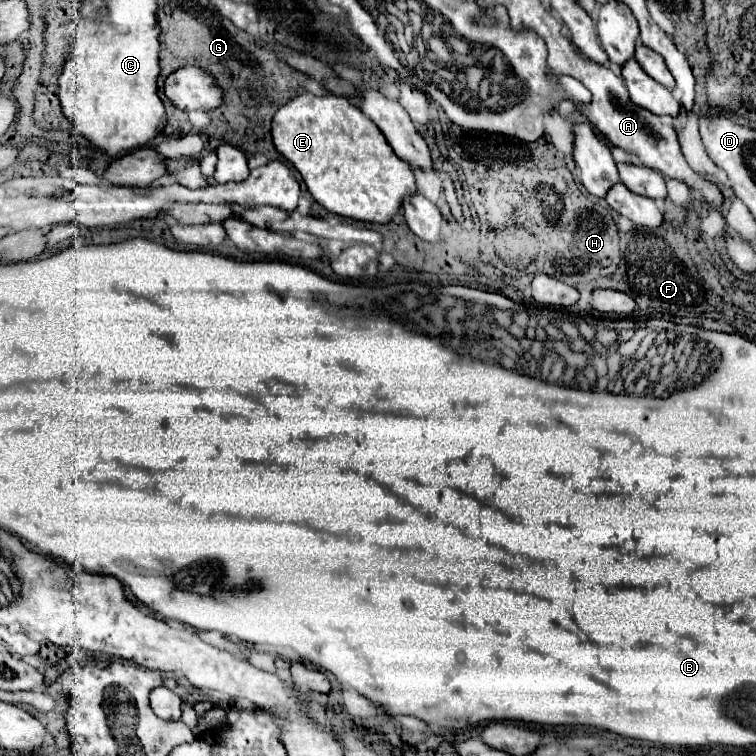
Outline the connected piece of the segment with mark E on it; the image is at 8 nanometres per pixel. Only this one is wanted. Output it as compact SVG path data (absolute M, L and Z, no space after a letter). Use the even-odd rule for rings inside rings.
M308 92L294 96L272 118L272 142L274 142L274 148L278 150L278 154L282 154L288 162L292 162L294 168L302 174L310 194L326 210L340 214L340 216L350 216L356 220L388 224L392 220L392 216L398 212L398 208L402 206L404 220L418 238L422 238L426 242L442 240L444 216L424 196L414 194L416 182L414 182L414 172L410 170L410 166L394 154L394 150L388 146L388 142L386 142L384 134L378 130L378 126L374 122L370 122L370 118L364 116L364 112L360 108L350 104L348 98L334 96L334 94L316 96L316 94L308 94Z

